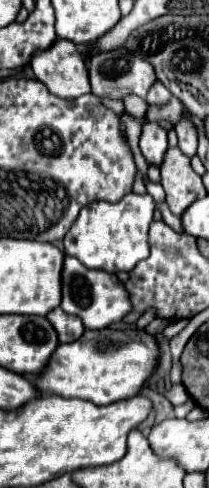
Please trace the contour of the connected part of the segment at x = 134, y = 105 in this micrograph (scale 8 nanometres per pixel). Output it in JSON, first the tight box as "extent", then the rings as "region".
{"extent":[123,95,147,120],"region":[[[130,95],[126,97],[123,102],[125,105],[125,111],[129,115],[140,120],[143,119],[144,113],[147,109],[147,103],[143,99],[135,95]]]}

